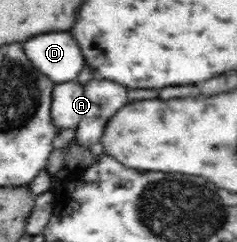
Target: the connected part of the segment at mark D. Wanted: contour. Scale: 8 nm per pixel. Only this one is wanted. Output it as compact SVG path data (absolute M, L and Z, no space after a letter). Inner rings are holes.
M43 33L23 43L29 61L53 83L77 80L83 69L79 45L71 33Z

